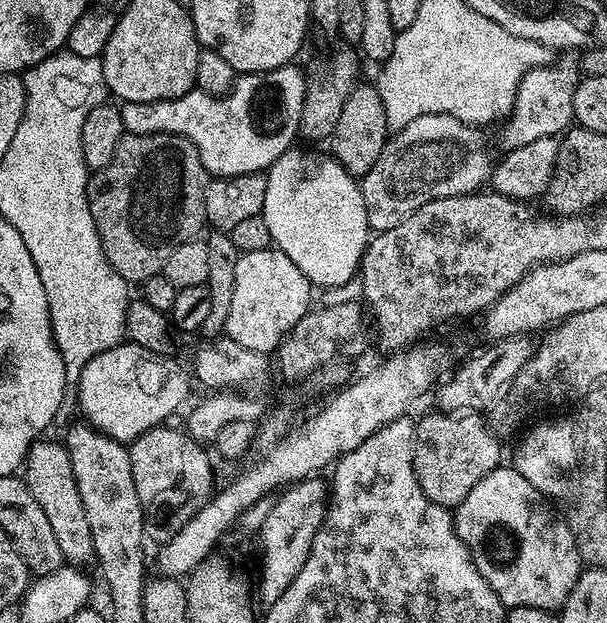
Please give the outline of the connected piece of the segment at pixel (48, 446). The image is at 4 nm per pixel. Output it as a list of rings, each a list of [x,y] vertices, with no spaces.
[[[40,439],[31,446],[25,458],[25,480],[33,499],[37,499],[41,511],[45,511],[53,527],[53,536],[63,552],[64,562],[75,567],[86,566],[87,560],[95,557],[93,531],[89,519],[85,519],[85,507],[81,503],[81,491],[77,491],[77,479],[73,475],[73,463],[62,440]]]

